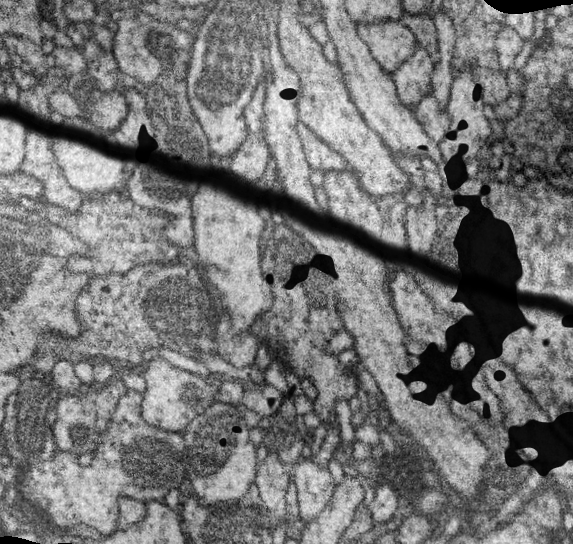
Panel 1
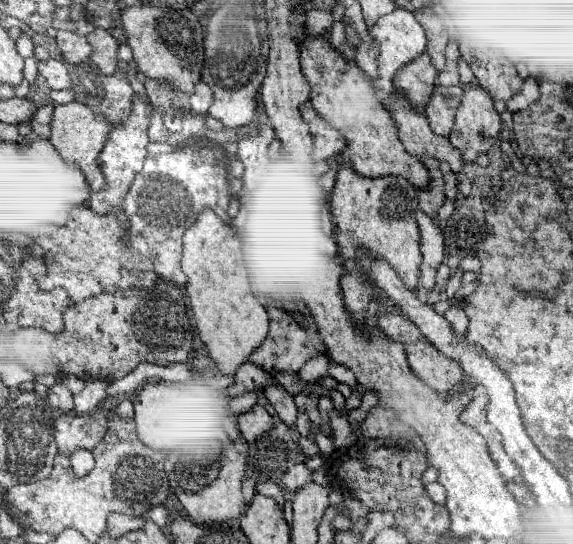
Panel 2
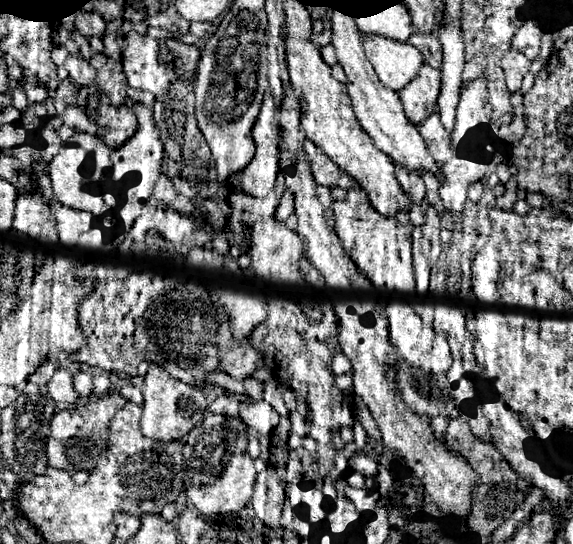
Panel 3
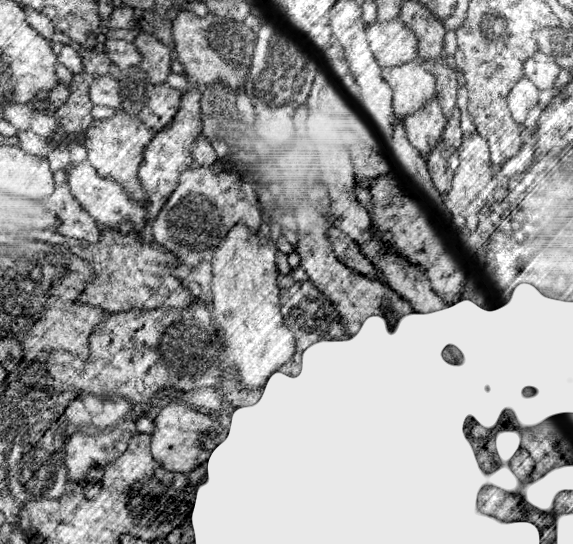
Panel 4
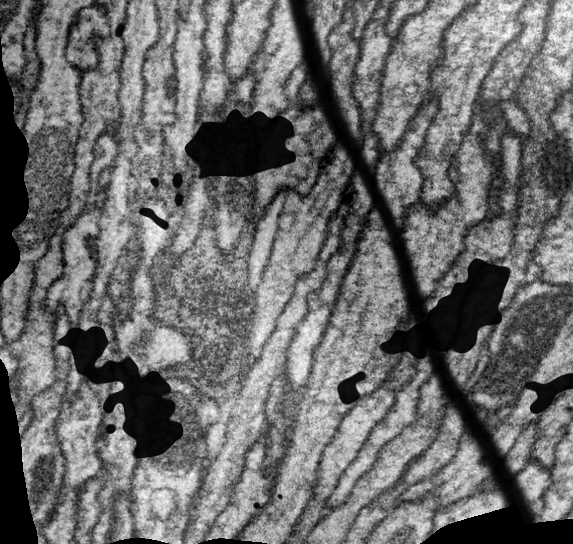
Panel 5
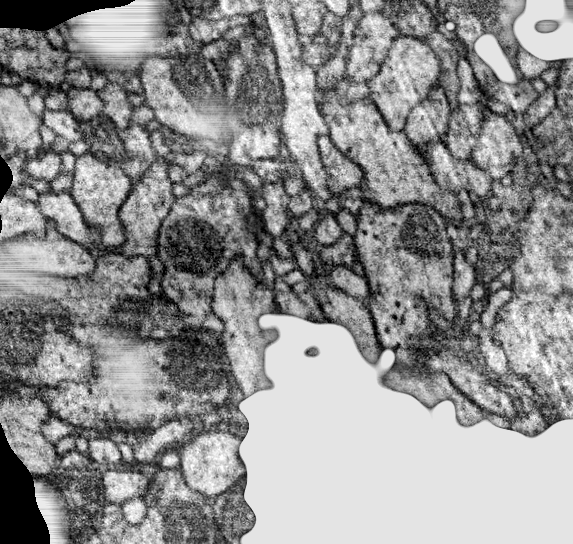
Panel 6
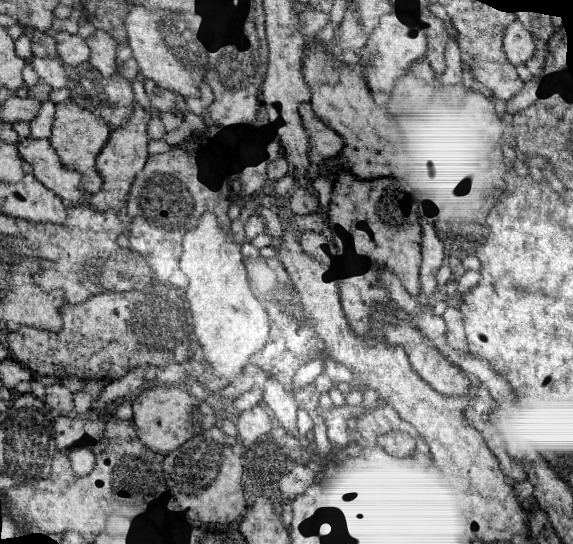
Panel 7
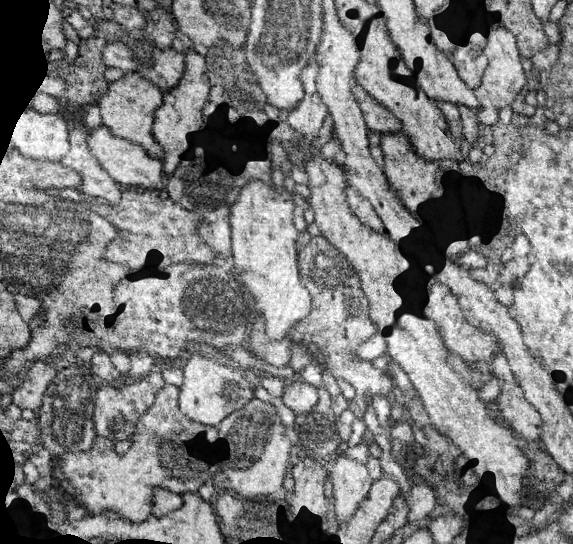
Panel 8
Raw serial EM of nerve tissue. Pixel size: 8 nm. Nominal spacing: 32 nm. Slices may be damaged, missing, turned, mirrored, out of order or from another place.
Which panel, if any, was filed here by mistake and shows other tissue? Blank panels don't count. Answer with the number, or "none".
5

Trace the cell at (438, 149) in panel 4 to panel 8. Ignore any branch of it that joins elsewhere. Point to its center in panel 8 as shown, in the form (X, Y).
(471, 70)

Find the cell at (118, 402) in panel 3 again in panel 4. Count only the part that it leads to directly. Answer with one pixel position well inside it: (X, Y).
(88, 456)

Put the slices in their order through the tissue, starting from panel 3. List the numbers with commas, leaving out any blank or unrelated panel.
3, 1, 8, 4, 2, 7, 6

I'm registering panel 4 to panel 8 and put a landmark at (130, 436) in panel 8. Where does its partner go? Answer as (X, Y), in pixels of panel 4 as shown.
(101, 482)

